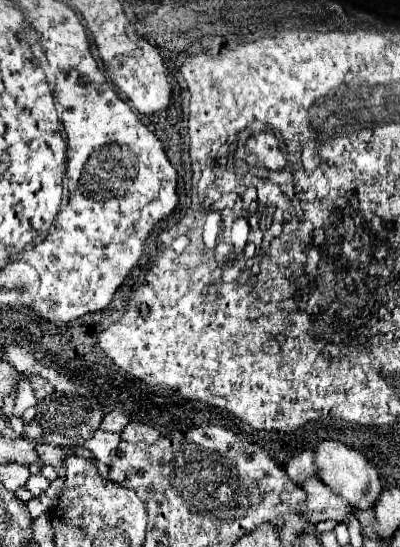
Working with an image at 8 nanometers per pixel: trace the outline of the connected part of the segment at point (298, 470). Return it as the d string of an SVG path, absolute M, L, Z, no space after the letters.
M304 450L298 456L294 456L286 466L286 474L292 478L292 482L300 486L310 478L318 478L318 468L314 464L314 452Z

